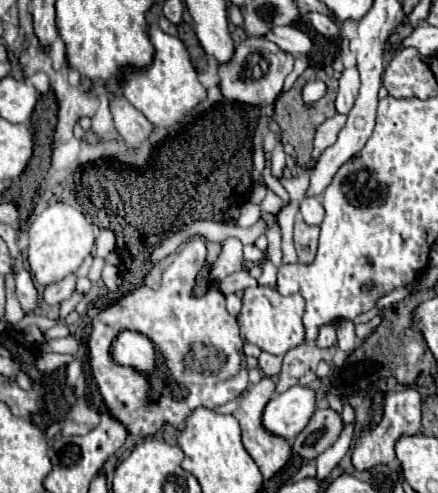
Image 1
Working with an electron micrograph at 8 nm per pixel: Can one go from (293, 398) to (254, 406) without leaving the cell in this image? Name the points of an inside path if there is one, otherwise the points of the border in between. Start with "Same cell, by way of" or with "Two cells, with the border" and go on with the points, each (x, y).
Two cells, with the border (277, 393), (266, 405), (266, 410), (262, 415), (262, 423), (270, 433), (284, 437), (284, 439), (287, 439), (292, 444)

